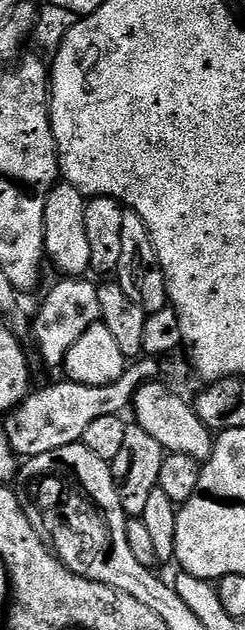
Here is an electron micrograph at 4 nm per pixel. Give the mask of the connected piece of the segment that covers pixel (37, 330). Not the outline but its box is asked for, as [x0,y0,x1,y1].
[32,277,102,367]

